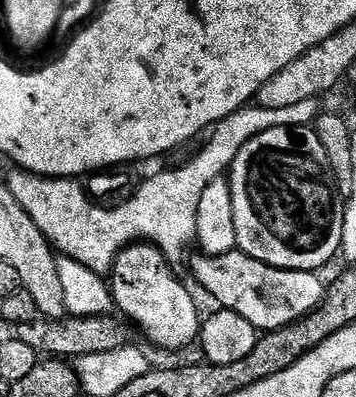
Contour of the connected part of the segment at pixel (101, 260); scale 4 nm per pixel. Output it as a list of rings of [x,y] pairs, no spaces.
[[[317,98],[300,100],[300,104],[288,104],[288,108],[247,105],[220,123],[209,135],[210,147],[200,151],[187,166],[179,170],[168,168],[141,186],[130,202],[117,208],[99,206],[90,197],[87,187],[72,178],[45,178],[40,174],[22,172],[19,173],[16,193],[24,209],[30,213],[32,220],[36,220],[54,246],[63,255],[66,253],[69,259],[84,264],[97,274],[109,275],[115,269],[119,255],[139,242],[157,246],[169,259],[170,265],[178,268],[186,257],[191,257],[190,245],[195,245],[198,236],[198,213],[204,192],[229,171],[244,144],[272,128],[310,126],[320,113],[318,105],[320,102]]]

